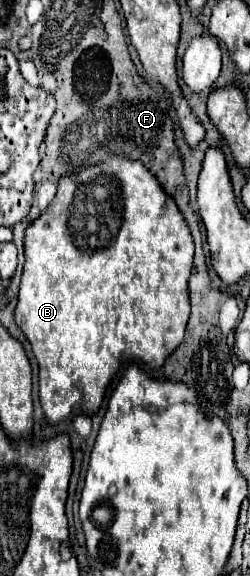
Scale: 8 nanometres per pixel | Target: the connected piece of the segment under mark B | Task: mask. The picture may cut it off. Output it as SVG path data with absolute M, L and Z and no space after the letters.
M110 154L104 162L84 168L78 174L62 176L58 182L58 192L54 200L50 202L50 206L46 208L46 212L42 212L36 220L32 220L24 232L24 254L26 254L26 262L24 262L20 296L18 296L18 306L16 306L16 324L28 336L32 352L40 366L40 402L50 424L56 424L64 418L74 418L80 412L92 414L102 404L106 386L110 378L120 370L120 366L128 362L138 362L150 370L156 370L184 340L184 330L186 330L188 316L190 316L188 278L192 270L194 242L192 242L188 224L182 212L178 210L174 198L162 190L160 182L156 182L156 176L144 164L124 158L122 154Z

